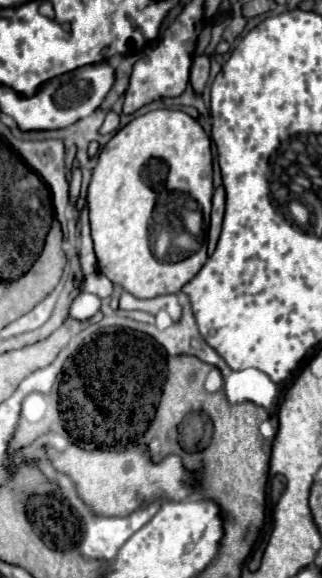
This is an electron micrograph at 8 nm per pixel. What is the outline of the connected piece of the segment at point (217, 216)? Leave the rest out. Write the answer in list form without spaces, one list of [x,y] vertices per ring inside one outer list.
[[[217,186],[213,194],[213,212],[211,212],[211,226],[209,226],[209,254],[215,250],[221,224],[223,224],[223,214],[225,214],[225,188]]]

